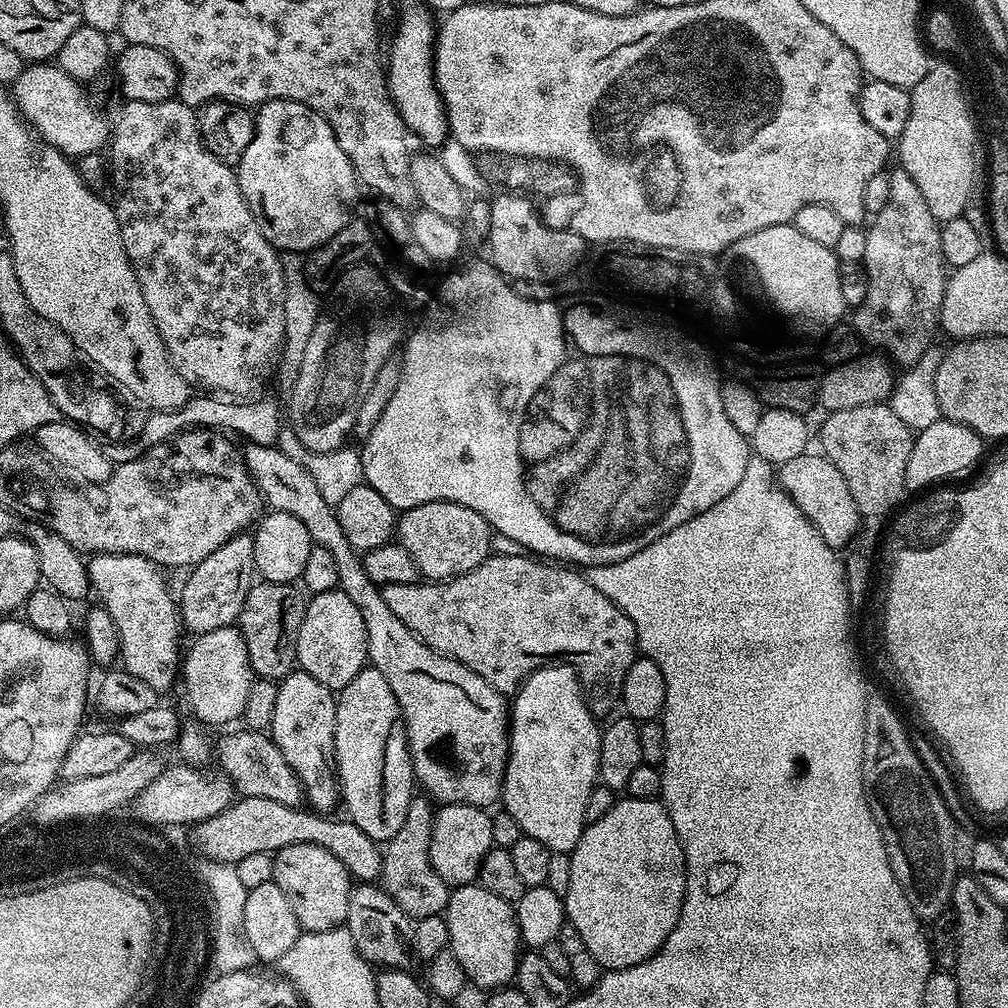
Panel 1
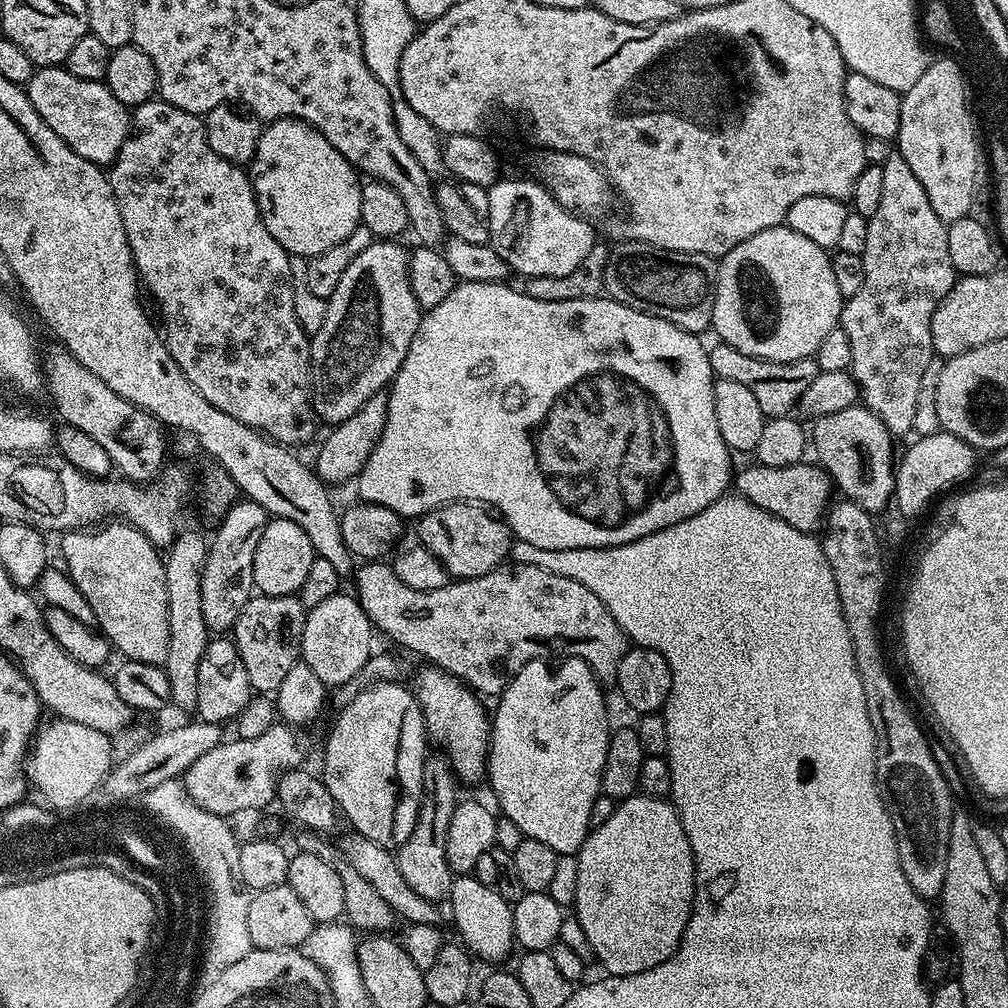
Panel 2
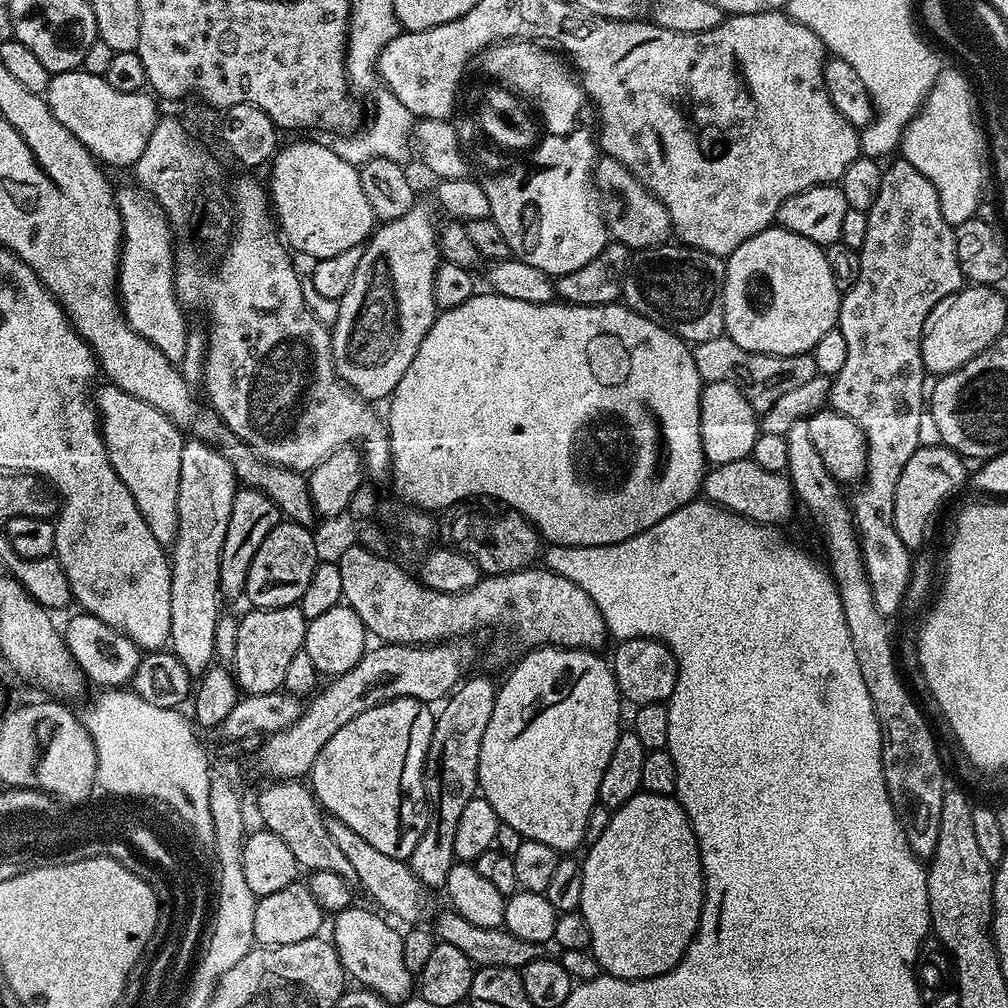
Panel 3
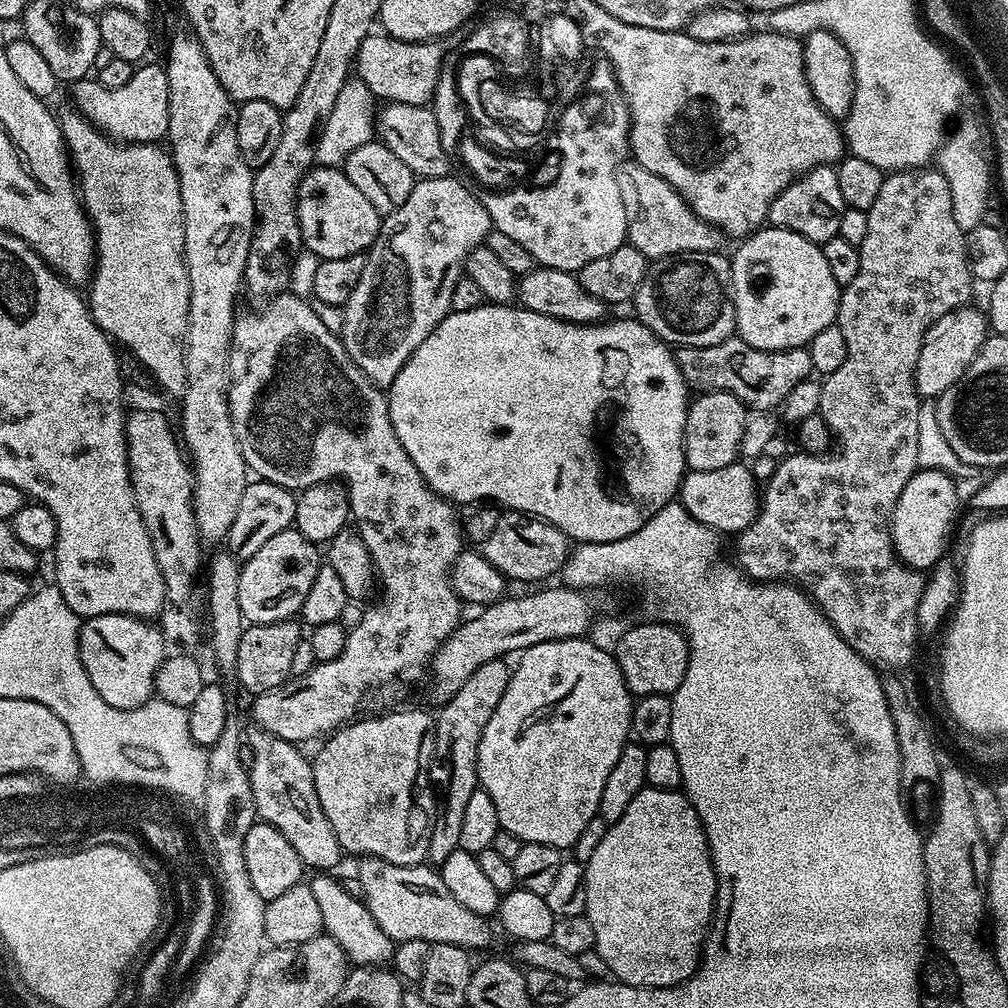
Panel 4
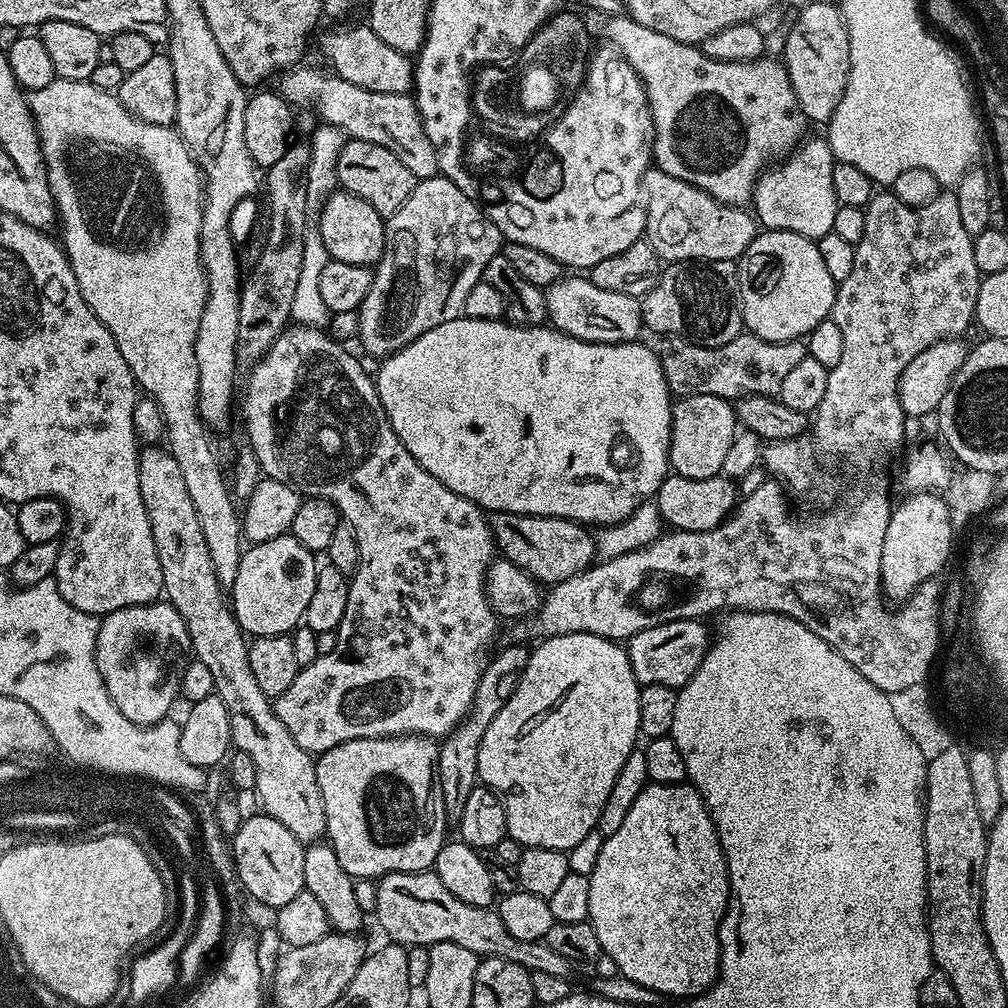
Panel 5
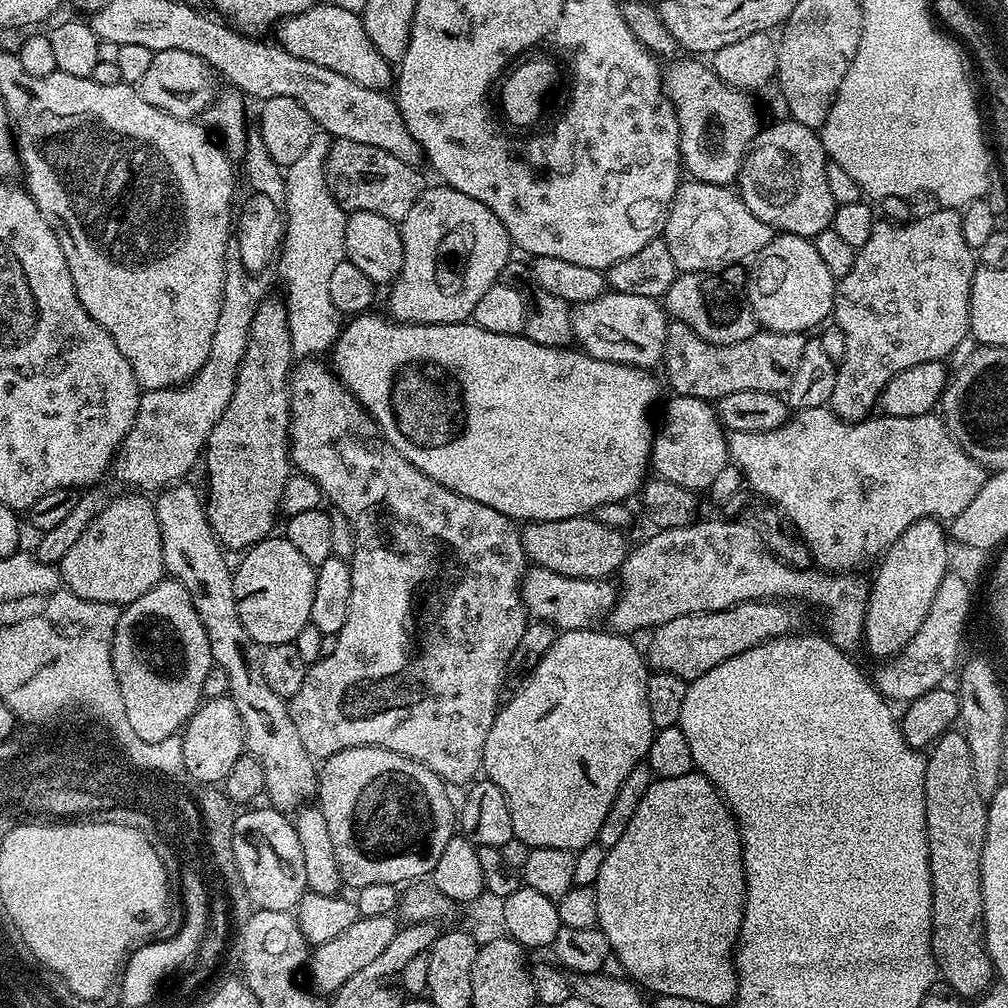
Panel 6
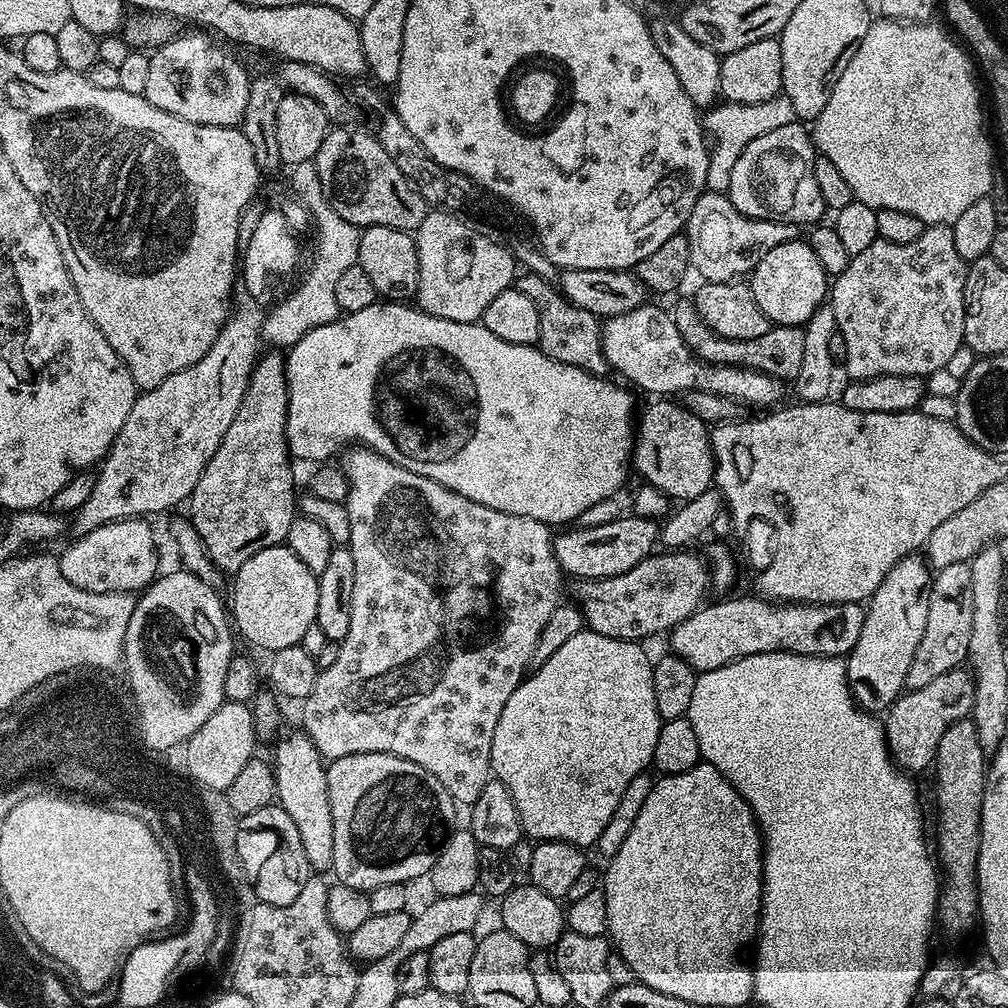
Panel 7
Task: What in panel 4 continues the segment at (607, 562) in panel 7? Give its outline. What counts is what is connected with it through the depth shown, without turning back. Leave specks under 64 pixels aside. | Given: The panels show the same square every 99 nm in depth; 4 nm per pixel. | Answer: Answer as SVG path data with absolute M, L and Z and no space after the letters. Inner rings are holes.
M480 506L476 513L462 524L462 532L471 547L486 562L490 562L509 581L544 580L561 571L568 561L570 541L562 530L545 520L535 519L513 508L503 506Z

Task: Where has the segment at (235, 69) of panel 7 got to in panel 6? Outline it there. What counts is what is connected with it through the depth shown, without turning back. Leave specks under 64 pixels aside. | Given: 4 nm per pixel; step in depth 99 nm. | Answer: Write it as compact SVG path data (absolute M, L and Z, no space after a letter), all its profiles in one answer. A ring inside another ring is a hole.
M162 50L153 55L150 70L146 70L146 78L140 80L138 91L150 106L166 114L174 114L174 118L196 120L199 112L200 115L207 113L209 104L217 95L215 79L214 69L202 58L186 50Z

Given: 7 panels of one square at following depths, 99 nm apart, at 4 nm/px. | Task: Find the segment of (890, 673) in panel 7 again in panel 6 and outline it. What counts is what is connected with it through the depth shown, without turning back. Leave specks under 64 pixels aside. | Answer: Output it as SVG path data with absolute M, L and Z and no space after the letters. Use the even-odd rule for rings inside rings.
M929 518L914 522L883 553L880 569L870 580L868 605L864 611L862 644L868 647L870 655L891 658L918 634L918 626L922 626L934 594L938 594L938 586L942 586L945 576L949 575L949 545L945 525Z

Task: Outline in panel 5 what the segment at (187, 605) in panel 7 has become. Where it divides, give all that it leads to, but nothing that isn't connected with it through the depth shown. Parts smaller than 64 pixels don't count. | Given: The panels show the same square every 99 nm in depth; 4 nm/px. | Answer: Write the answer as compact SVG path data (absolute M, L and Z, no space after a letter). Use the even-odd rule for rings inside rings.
M157 602L139 604L122 610L114 610L100 620L100 629L96 639L96 661L98 674L102 674L102 682L111 696L116 696L116 704L132 716L132 720L156 720L168 708L170 688L180 691L182 677L185 673L186 649L189 647L186 622L182 622L182 614L172 604Z

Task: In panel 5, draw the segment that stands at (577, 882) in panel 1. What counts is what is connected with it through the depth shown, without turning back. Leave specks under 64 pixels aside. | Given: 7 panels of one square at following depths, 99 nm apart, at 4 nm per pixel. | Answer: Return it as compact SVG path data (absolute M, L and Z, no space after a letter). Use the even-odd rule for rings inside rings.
M650 782L647 784L642 790L642 794L638 794L634 806L630 806L622 826L618 826L618 830L614 830L614 834L604 837L604 845L598 854L598 863L595 864L588 881L590 882L588 920L594 926L594 934L598 934L601 953L612 957L619 975L630 978L630 982L638 982L638 986L646 986L650 990L660 993L664 998L668 998L668 996L684 996L683 998L703 996L706 989L712 987L712 983L720 975L720 937L718 933L724 912L728 908L730 882L728 881L726 858L716 833L716 827L697 788L693 788L688 782L683 784L654 784Z

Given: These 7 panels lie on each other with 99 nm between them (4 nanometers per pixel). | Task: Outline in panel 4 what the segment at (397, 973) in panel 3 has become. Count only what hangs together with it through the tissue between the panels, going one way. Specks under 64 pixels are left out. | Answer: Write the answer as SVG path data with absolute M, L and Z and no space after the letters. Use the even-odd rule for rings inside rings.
M316 874L310 880L310 887L314 890L314 899L318 902L318 907L322 910L322 922L324 932L338 946L342 946L344 953L348 955L349 961L356 966L384 966L391 961L394 941L389 938L374 922L374 914L363 902L360 896L350 894L345 890L343 883L335 880L332 874Z

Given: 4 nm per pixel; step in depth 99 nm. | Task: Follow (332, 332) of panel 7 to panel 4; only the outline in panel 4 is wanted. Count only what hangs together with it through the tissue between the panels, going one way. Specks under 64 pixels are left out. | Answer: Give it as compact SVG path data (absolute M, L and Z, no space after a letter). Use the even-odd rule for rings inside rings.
M485 302L474 310L451 311L448 317L432 331L430 338L426 338L426 342L422 342L422 346L418 346L418 350L414 350L414 354L408 359L406 366L402 366L402 370L398 370L398 378L394 378L394 382L387 389L386 395L388 397L388 409L390 410L390 422L394 426L394 434L398 434L398 442L402 442L406 454L410 454L410 462L414 462L414 466L418 466L422 478L438 495L443 496L445 500L456 506L461 506L460 504L466 503L467 500L480 500L476 502L495 502L497 505L513 508L516 512L525 513L535 519L545 520L547 524L554 525L558 530L562 530L562 534L566 534L569 541L572 542L581 544L618 542L618 538L626 538L630 534L634 534L649 518L654 514L658 514L658 510L662 510L662 506L671 504L677 499L680 481L684 479L686 471L684 463L684 423L686 422L686 414L690 403L690 389L684 383L682 374L678 370L673 349L635 318L629 318L629 320L611 320L611 318L608 318L599 324L567 324L564 320L550 318L546 314L538 314L534 310L517 306L515 303L489 304Z

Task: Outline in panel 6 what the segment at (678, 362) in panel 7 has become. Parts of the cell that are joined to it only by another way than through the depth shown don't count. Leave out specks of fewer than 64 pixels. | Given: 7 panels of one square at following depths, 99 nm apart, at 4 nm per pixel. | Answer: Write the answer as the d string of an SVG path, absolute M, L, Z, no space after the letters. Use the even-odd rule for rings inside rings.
M608 290L604 295L594 298L590 302L582 302L572 308L572 334L575 343L583 351L599 360L629 364L635 368L652 370L655 369L655 364L657 367L663 361L668 322L669 317L666 315L665 309L656 300L642 298L642 294L622 294Z

